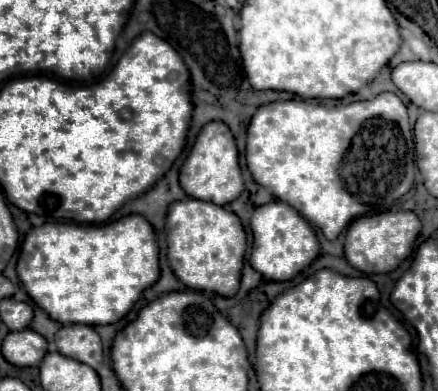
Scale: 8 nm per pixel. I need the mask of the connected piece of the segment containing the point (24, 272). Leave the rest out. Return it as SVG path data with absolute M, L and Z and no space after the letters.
M126 215L110 225L44 223L42 227L34 227L30 231L30 237L24 237L16 271L24 291L54 321L60 321L64 325L108 325L122 319L138 301L140 293L159 278L159 250L152 225L142 215Z

